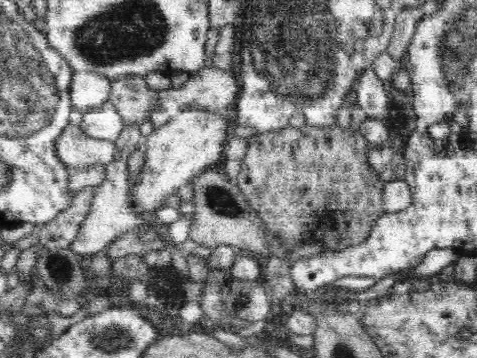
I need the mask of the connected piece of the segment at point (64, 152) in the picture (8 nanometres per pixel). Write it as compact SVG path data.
M67 125L54 142L57 158L69 171L83 170L94 164L109 164L115 156L114 142L89 138L78 125Z

